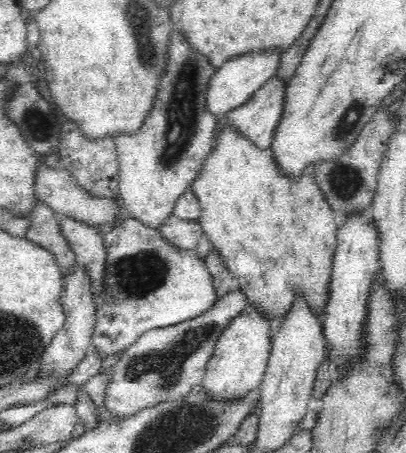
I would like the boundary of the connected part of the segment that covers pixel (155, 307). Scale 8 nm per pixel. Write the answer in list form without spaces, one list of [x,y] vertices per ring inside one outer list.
[[[128,218],[122,225],[113,227],[105,233],[103,243],[107,251],[107,291],[105,295],[94,295],[96,324],[92,335],[92,347],[99,348],[105,357],[126,349],[151,328],[169,327],[203,315],[219,298],[213,284],[213,276],[207,269],[200,251],[180,249],[169,243],[157,228],[151,228],[139,219]]]

